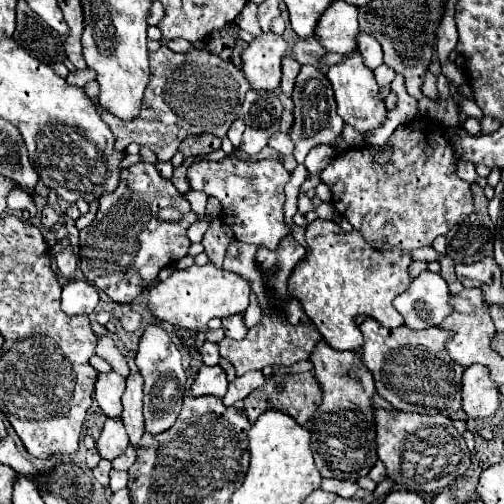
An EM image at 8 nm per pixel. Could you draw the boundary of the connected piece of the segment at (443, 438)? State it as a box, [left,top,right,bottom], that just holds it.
[375,407,471,491]

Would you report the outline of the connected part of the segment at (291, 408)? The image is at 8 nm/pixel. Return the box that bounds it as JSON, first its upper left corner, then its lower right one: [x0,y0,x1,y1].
[245,371,321,425]

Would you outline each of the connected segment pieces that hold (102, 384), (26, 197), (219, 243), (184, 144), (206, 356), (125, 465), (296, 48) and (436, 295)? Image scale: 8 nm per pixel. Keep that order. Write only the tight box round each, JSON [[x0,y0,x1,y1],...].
[[93,371,125,417],[7,187,37,215],[203,221,233,267],[179,133,221,157],[199,341,219,365],[111,445,135,471],[291,37,325,65],[395,271,449,329]]

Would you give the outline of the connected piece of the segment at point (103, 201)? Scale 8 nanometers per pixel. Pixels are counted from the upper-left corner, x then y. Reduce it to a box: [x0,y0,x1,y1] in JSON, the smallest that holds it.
[79,163,197,303]

